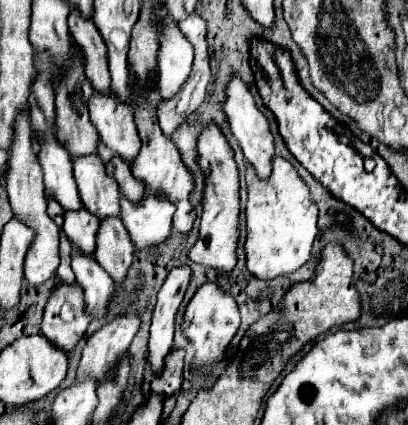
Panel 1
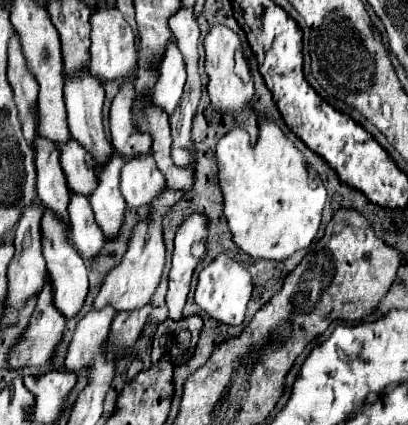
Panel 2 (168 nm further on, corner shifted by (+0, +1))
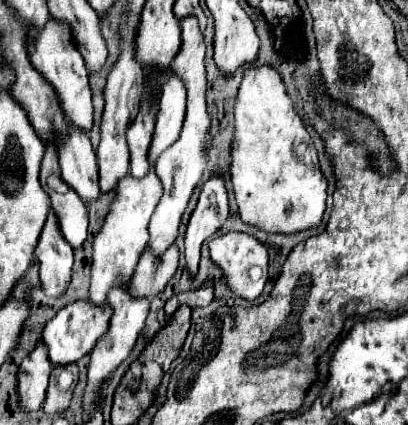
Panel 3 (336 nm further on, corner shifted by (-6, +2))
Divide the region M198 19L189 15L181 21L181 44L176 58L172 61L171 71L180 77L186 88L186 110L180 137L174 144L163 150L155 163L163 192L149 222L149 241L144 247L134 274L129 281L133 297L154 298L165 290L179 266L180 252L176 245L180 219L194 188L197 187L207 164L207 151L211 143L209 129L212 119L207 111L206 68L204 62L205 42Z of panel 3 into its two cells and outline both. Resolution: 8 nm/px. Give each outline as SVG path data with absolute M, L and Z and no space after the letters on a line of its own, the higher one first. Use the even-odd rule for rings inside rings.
M189 15L181 21L181 44L171 71L180 77L186 88L186 110L180 137L174 144L163 150L155 163L163 192L149 222L148 247L159 257L177 239L180 219L194 188L197 187L207 164L207 151L211 143L209 129L212 119L207 111L206 68L204 62L205 42L198 19Z
M174 241L169 248L157 257L148 245L144 247L134 274L129 281L133 297L154 298L165 290L179 266L180 252Z

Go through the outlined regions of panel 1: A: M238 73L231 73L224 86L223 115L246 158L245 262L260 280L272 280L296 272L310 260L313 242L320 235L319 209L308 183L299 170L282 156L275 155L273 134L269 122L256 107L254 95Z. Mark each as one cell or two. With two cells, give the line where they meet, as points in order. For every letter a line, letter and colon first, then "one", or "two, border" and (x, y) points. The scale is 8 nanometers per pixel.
A: two, border (274, 154), (271, 158), (271, 170), (265, 177), (258, 176), (247, 163)

